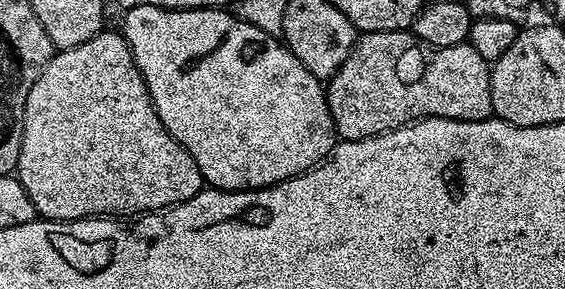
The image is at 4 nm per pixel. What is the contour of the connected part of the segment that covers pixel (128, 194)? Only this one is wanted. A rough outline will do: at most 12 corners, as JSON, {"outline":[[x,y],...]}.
{"outline":[[110,28],[29,88],[17,177],[40,219],[197,196]]}

